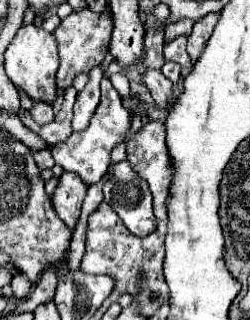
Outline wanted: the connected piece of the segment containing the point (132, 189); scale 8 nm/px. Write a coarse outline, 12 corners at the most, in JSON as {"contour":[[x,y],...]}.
{"contour":[[126,160],[104,200],[134,236],[156,230],[152,194]]}

